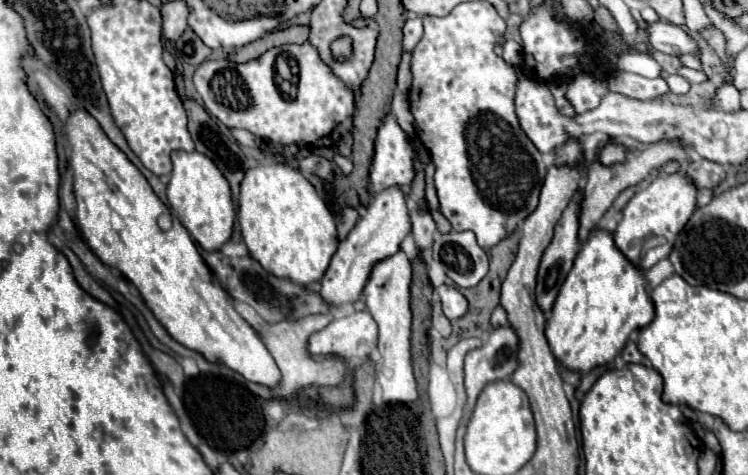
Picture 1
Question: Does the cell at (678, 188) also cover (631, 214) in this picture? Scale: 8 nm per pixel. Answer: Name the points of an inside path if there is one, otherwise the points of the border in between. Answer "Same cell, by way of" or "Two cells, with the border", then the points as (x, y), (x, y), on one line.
Same cell, by way of (650, 195)

